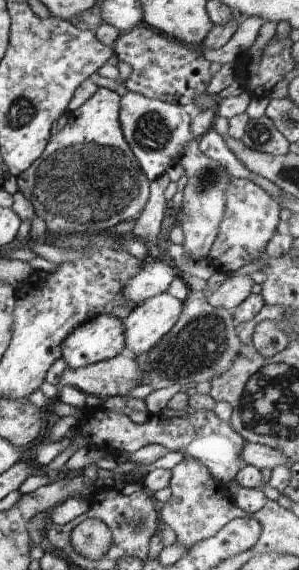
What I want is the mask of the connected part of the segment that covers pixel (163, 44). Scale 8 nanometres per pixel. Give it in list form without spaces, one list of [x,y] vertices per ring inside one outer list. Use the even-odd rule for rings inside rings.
[[[137,26],[134,30],[121,33],[113,44],[115,56],[123,64],[131,66],[131,74],[123,84],[121,79],[94,77],[100,88],[117,92],[122,84],[133,93],[140,93],[149,99],[161,99],[167,103],[176,103],[181,107],[193,104],[203,95],[211,82],[210,62],[197,50],[176,39],[171,39],[147,26]]]

